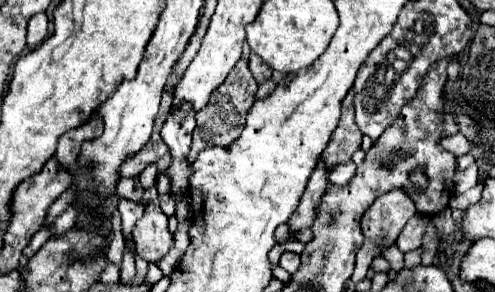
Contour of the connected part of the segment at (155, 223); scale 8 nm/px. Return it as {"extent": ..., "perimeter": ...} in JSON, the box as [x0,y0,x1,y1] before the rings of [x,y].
{"extent":[134,190,174,262],"perimeter":[[[146,190],[142,198],[146,212],[134,226],[136,252],[148,262],[162,260],[174,246],[174,236],[168,230],[168,216],[162,210],[158,210],[158,204],[154,200],[160,200],[158,190]]]}

